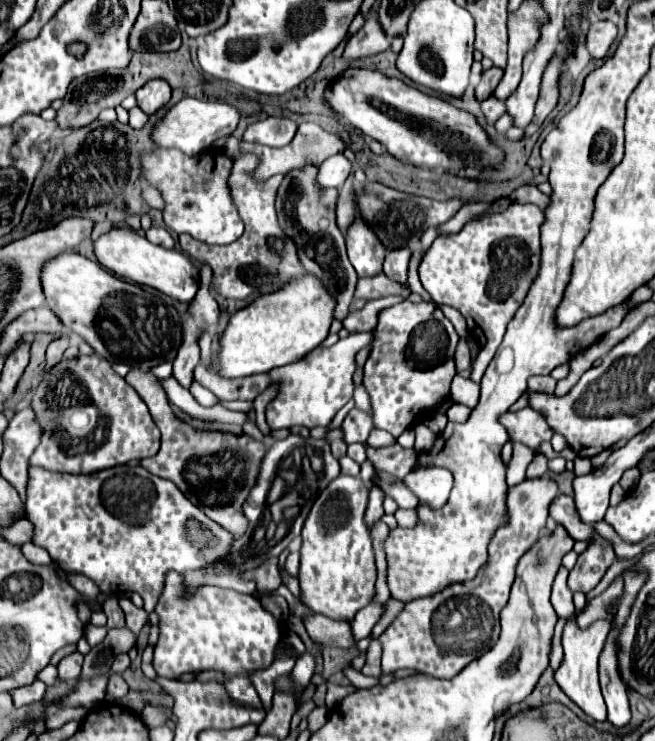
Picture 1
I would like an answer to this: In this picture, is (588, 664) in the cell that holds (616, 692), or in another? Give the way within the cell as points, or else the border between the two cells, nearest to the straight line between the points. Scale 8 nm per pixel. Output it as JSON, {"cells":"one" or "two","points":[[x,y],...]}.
{"cells":"two","points":[[607,719],[607,707],[601,692],[599,682],[599,660],[601,652],[604,650],[605,647],[605,640],[608,638],[609,632],[612,629]]}

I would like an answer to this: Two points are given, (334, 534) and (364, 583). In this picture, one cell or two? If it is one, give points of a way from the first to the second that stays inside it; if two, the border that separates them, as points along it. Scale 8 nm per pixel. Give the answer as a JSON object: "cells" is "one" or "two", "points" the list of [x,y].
{"cells":"one","points":[[342,572]]}

